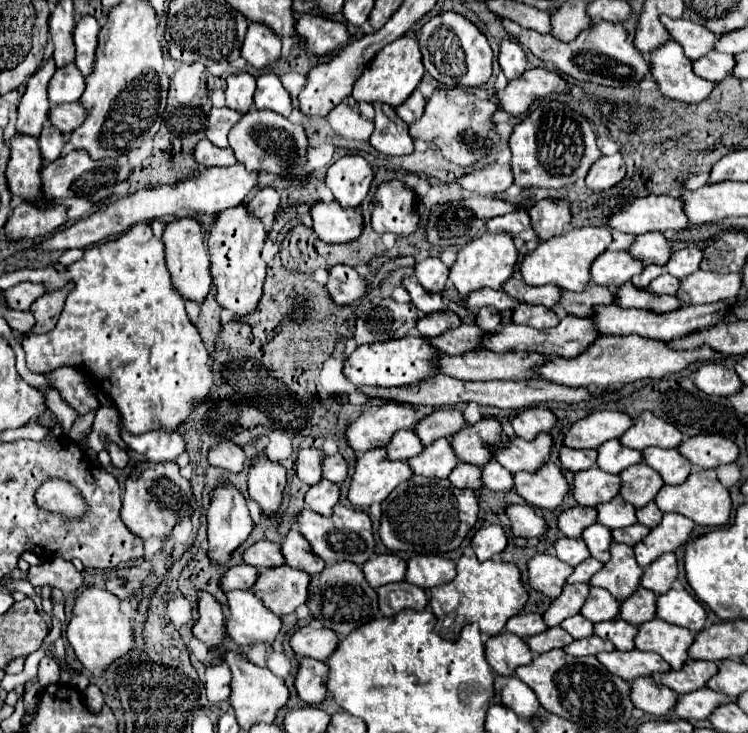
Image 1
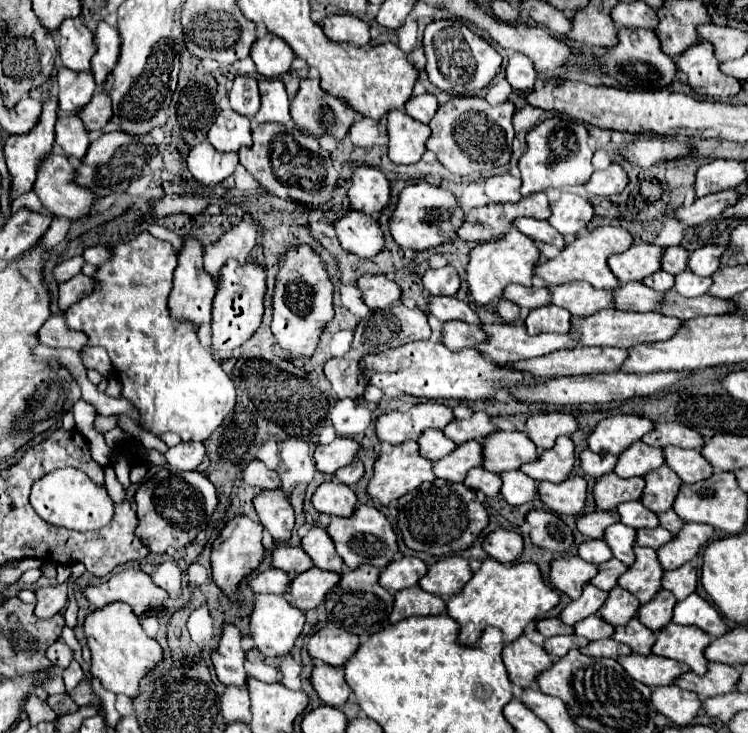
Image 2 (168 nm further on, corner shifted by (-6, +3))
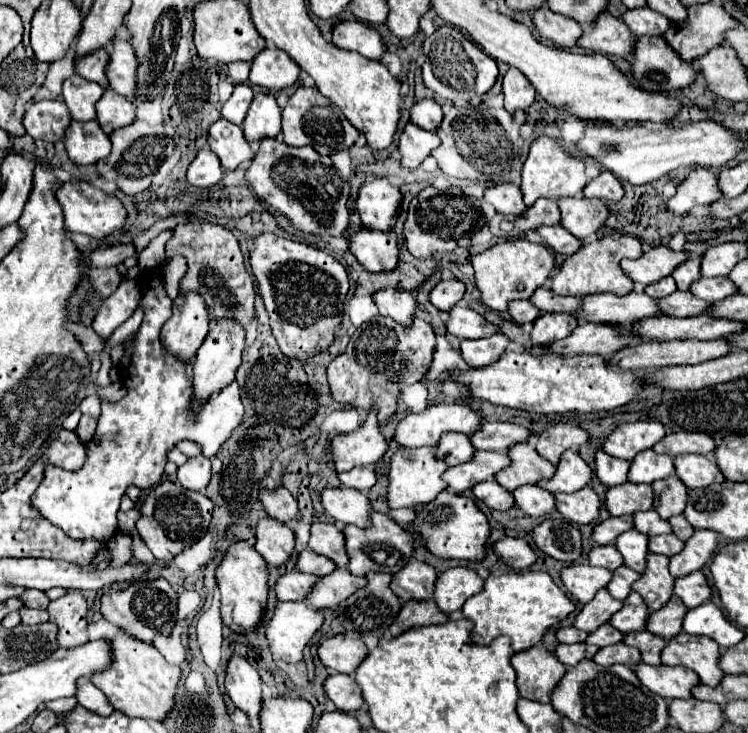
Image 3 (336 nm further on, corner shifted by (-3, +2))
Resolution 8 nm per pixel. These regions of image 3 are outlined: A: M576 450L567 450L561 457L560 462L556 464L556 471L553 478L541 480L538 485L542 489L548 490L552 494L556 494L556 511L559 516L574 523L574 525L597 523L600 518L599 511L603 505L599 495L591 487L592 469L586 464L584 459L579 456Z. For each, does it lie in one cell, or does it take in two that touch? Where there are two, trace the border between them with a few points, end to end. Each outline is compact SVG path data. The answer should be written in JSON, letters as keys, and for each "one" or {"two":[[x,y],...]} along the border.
{"A":{"two":[[589,485],[585,485],[572,492],[555,493]]}}

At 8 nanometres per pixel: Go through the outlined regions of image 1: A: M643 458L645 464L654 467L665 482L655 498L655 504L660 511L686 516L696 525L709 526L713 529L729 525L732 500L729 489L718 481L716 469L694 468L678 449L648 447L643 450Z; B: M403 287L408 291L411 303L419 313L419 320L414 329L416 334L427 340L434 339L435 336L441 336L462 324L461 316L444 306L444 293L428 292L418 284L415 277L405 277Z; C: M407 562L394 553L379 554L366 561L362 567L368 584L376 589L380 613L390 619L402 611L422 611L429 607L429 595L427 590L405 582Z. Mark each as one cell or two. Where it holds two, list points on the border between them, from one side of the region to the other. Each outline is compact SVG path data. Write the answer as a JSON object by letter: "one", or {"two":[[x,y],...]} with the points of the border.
{"A":{"two":[[694,468],[681,483],[665,485]]},"B":{"two":[[447,310],[435,311],[432,314],[419,317]]},"C":{"two":[[404,581],[386,583],[376,589]]}}

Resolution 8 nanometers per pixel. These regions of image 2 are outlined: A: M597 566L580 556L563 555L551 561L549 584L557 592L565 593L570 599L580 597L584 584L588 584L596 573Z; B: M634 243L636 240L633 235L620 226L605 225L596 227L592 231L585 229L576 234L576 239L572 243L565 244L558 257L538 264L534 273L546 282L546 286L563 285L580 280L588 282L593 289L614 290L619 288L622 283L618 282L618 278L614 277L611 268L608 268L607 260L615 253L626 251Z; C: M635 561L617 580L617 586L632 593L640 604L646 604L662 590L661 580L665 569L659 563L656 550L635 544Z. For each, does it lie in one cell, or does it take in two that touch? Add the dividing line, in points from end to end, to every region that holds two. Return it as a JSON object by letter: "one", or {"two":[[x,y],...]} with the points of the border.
{"A":"one","B":"one","C":"one"}

